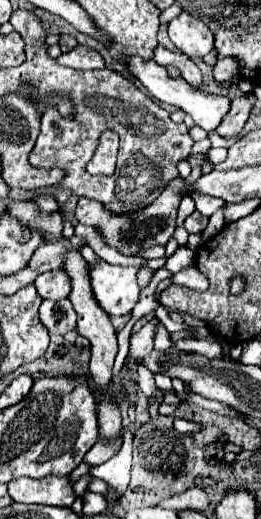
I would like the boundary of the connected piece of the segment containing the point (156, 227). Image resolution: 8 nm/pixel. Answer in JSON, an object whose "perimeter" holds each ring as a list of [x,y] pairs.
{"perimeter":[[[174,179],[172,183],[168,183],[166,191],[146,209],[138,211],[136,215],[106,215],[106,211],[102,211],[102,203],[94,203],[90,199],[80,199],[78,207],[76,207],[76,219],[84,225],[92,225],[92,227],[102,227],[102,239],[118,249],[122,255],[136,255],[140,247],[152,247],[152,245],[166,245],[166,241],[174,235],[176,229],[176,213],[178,213],[178,205],[182,201],[182,191],[184,191],[184,179]]]}

